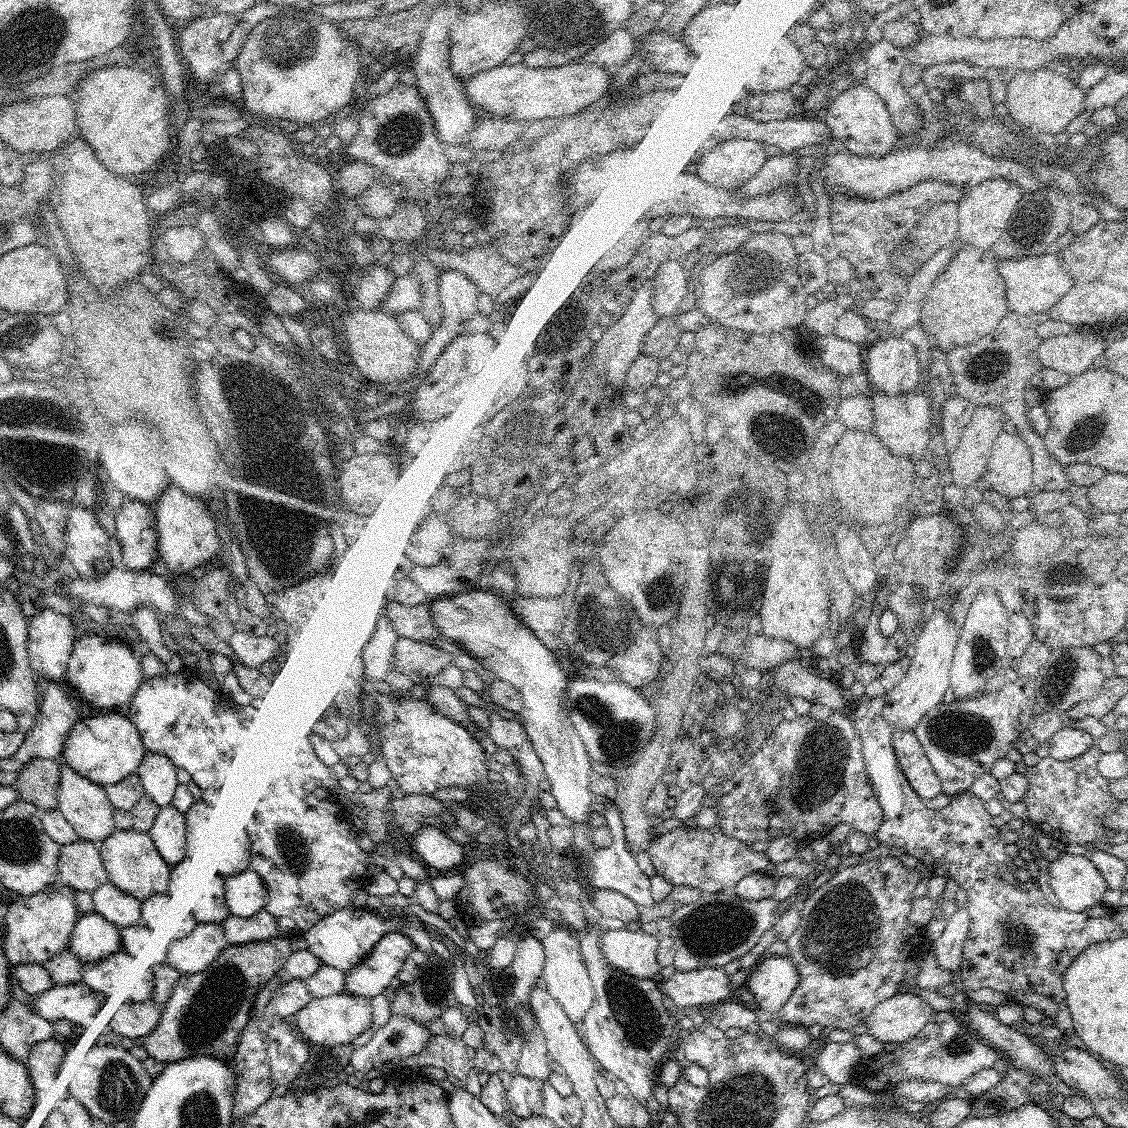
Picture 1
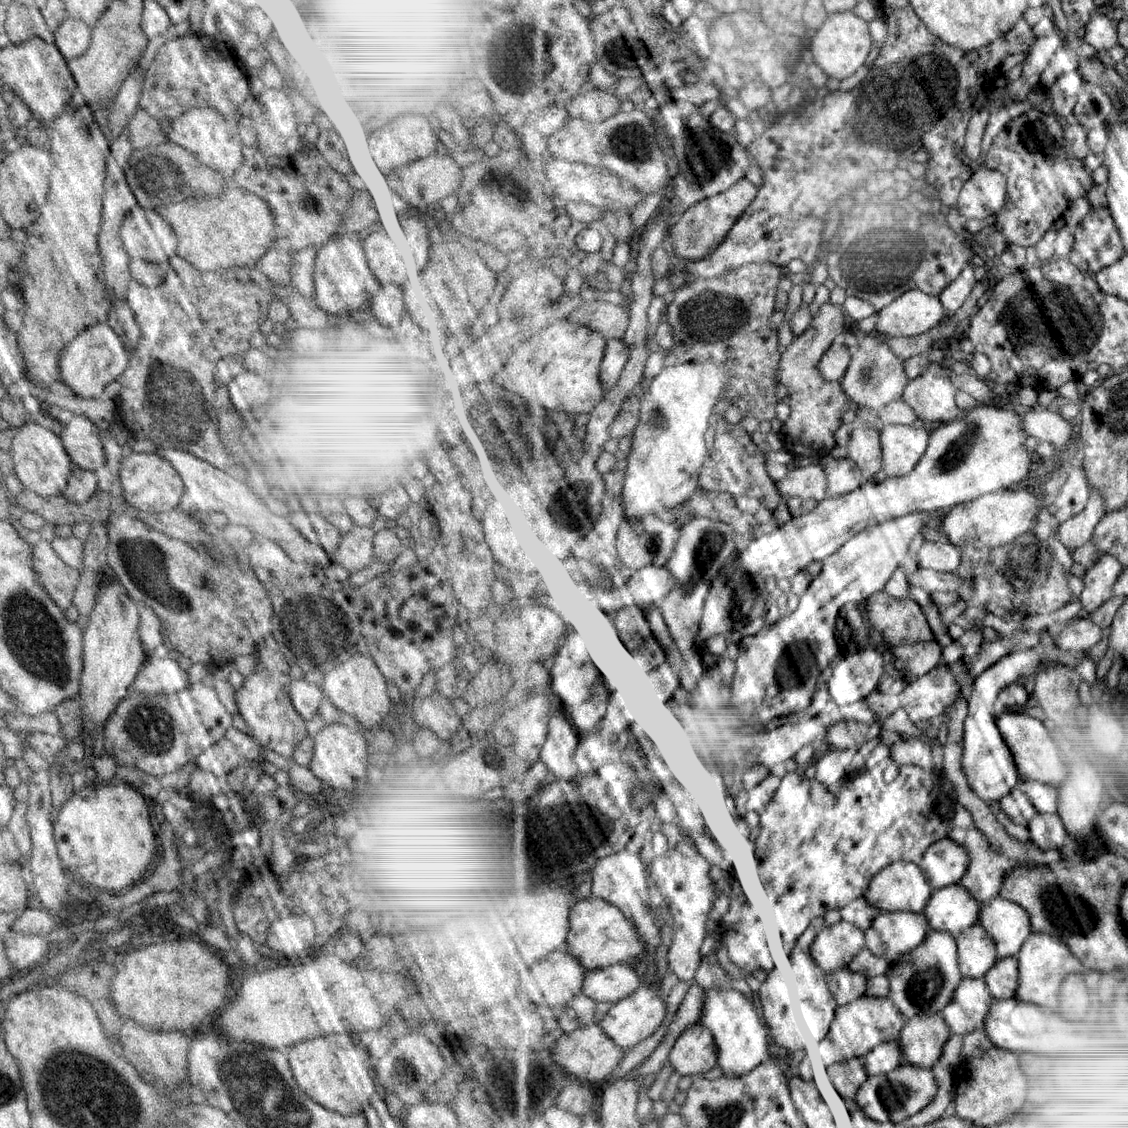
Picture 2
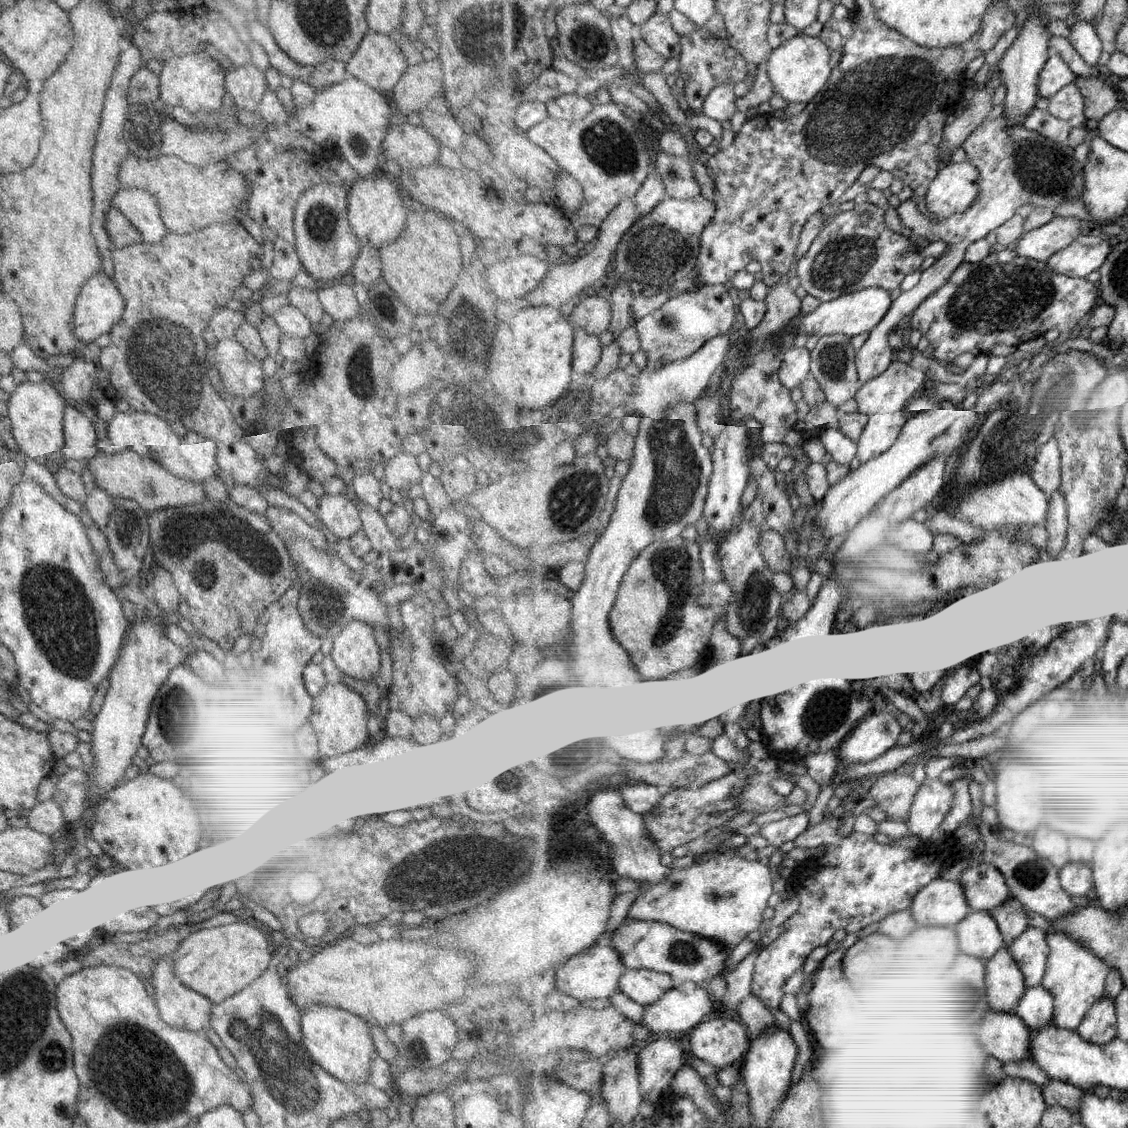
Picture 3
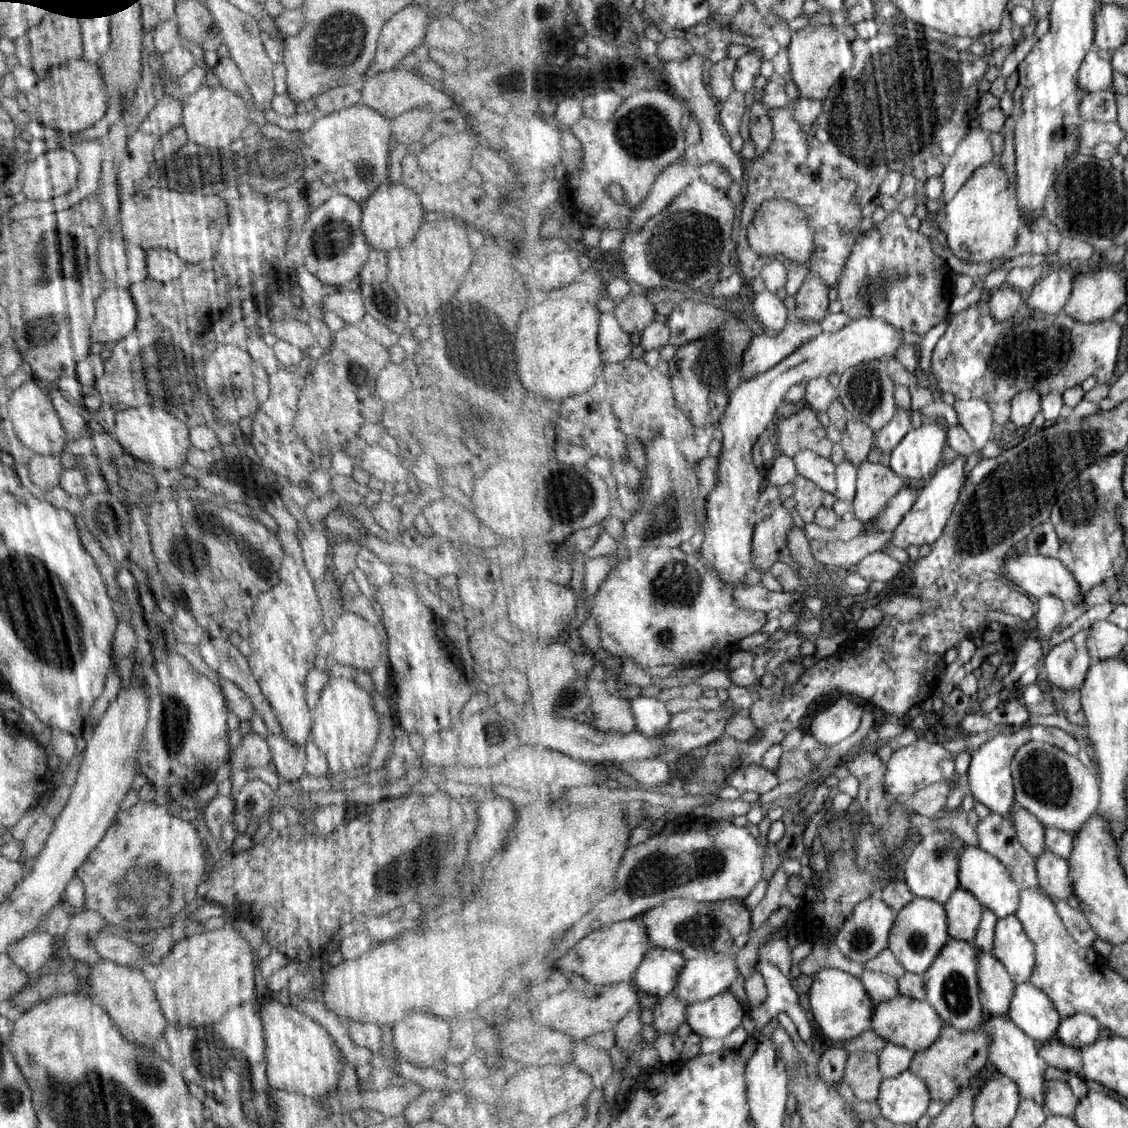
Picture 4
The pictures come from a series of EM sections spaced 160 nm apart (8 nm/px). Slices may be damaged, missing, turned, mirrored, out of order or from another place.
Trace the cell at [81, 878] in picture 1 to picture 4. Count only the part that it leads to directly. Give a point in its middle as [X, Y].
[959, 1055]

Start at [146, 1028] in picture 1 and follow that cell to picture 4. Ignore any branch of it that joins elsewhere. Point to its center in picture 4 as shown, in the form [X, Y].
[1081, 1031]

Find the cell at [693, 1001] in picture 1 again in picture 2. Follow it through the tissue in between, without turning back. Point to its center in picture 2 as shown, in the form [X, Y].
[932, 396]

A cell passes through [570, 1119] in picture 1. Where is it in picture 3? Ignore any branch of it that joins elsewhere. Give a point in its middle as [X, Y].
[1057, 530]

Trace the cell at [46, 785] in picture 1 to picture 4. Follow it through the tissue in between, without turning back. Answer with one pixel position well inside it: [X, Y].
[863, 1075]

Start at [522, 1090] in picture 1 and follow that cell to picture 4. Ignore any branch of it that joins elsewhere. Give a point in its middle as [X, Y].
[1068, 663]

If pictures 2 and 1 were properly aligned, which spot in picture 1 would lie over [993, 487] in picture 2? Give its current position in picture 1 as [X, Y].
[585, 1019]

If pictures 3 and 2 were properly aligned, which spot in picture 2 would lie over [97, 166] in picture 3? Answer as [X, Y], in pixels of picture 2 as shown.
[105, 206]

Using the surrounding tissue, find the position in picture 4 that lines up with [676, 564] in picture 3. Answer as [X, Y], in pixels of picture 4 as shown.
[677, 566]

